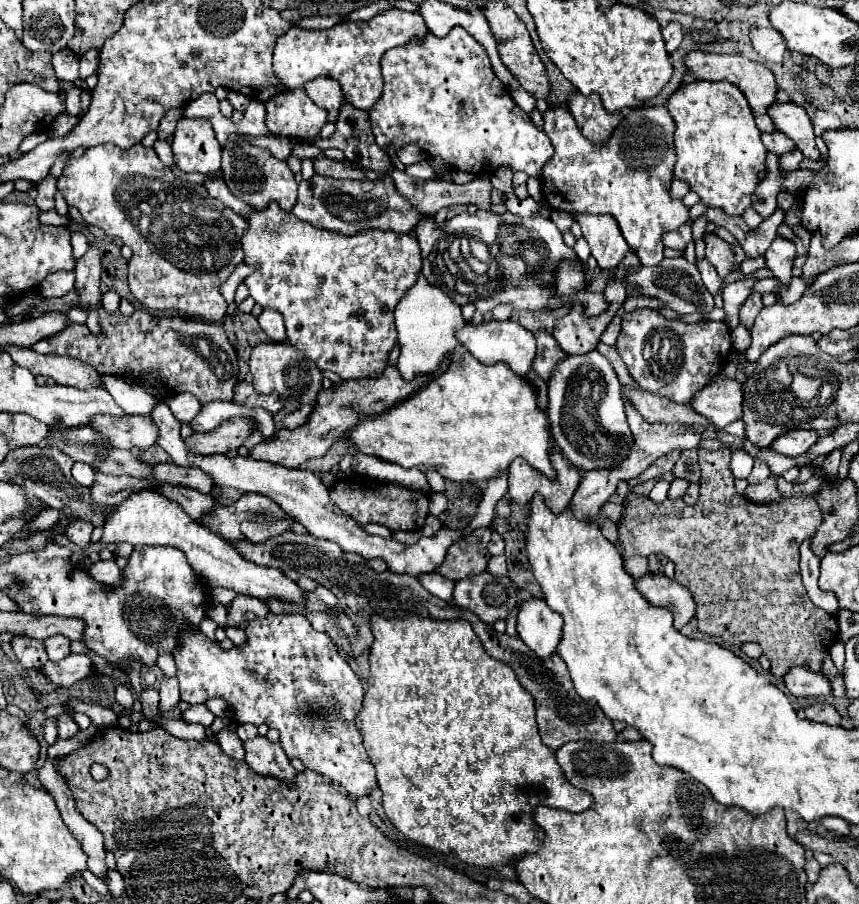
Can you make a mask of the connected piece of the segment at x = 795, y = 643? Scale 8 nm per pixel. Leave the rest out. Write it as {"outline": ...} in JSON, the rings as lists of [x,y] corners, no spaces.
{"outline":[[[718,448],[718,450],[698,450],[698,463],[701,469],[700,478],[700,498],[694,506],[688,506],[684,500],[664,500],[662,504],[654,504],[648,496],[638,496],[634,492],[628,492],[628,496],[624,498],[624,508],[622,508],[622,516],[620,520],[616,522],[618,526],[618,538],[620,538],[620,546],[622,546],[622,554],[624,558],[630,558],[634,554],[640,554],[640,556],[650,556],[652,552],[654,554],[662,554],[666,556],[670,562],[676,564],[676,574],[674,574],[674,580],[680,582],[684,588],[690,590],[690,594],[694,596],[694,602],[696,602],[696,618],[698,618],[698,630],[702,634],[708,634],[712,638],[718,638],[730,646],[736,646],[740,648],[744,642],[758,642],[762,646],[762,652],[764,656],[768,656],[768,660],[772,662],[772,668],[770,672],[774,676],[784,676],[792,666],[804,666],[808,670],[814,670],[814,672],[820,672],[822,670],[822,660],[824,656],[828,654],[828,648],[832,644],[832,640],[838,636],[838,620],[836,616],[824,612],[822,608],[814,606],[812,600],[808,600],[808,594],[802,586],[802,580],[800,580],[800,542],[804,542],[806,538],[810,538],[816,528],[820,526],[822,522],[822,512],[816,504],[814,498],[796,498],[796,496],[790,496],[790,498],[782,498],[780,502],[774,502],[774,504],[754,504],[750,502],[748,498],[744,498],[742,494],[736,492],[734,488],[734,476],[728,468],[728,462],[730,462],[730,450],[728,448]]]}

